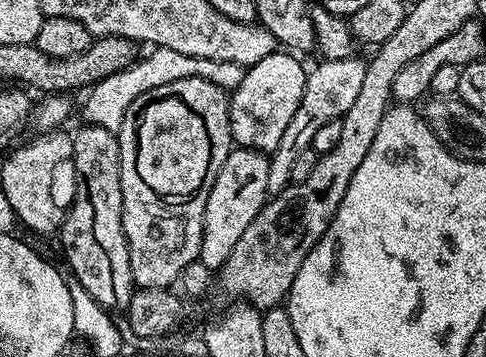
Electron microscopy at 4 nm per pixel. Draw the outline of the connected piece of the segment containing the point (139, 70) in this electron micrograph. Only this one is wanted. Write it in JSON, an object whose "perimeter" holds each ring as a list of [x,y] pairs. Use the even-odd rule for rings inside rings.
{"perimeter":[[[157,47],[144,59],[139,58],[120,73],[110,74],[87,92],[88,97],[82,109],[83,122],[89,126],[108,129],[117,132],[123,124],[124,113],[136,97],[148,93],[149,90],[168,85],[169,82],[186,80],[188,77],[200,77],[202,80],[212,81],[227,91],[233,91],[240,85],[245,75],[245,68],[234,62],[216,62],[208,58],[189,57],[188,54],[179,53],[167,47]]]}

